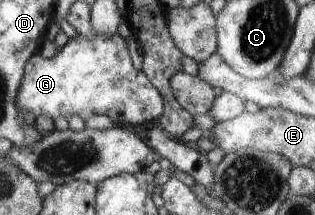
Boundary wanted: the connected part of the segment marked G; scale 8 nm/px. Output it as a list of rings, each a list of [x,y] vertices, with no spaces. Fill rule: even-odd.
[[[78,33],[55,57],[44,58],[37,53],[27,60],[16,107],[21,115],[31,113],[36,118],[49,115],[53,120],[79,115],[86,121],[92,115],[107,115],[115,126],[133,128],[143,123],[156,123],[163,113],[164,101],[152,81],[133,67],[127,40],[118,33],[112,38]]]

